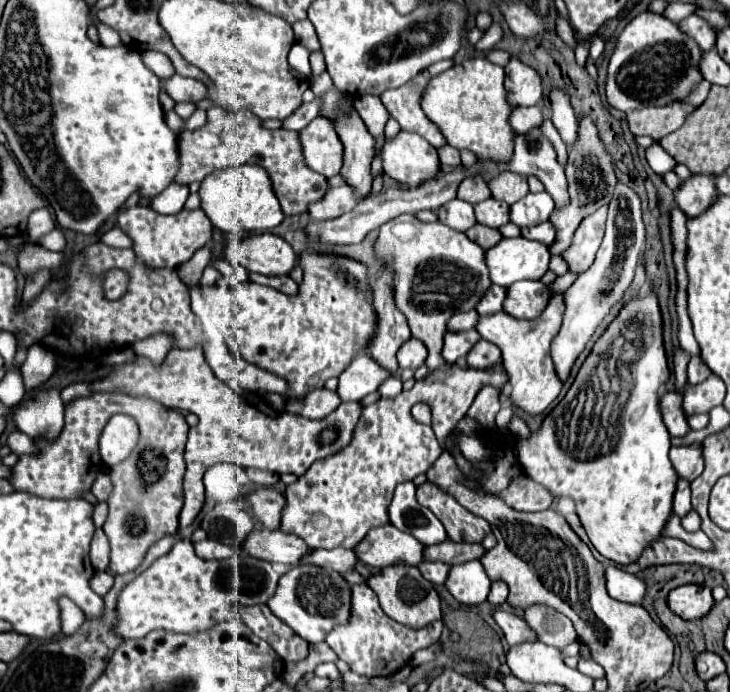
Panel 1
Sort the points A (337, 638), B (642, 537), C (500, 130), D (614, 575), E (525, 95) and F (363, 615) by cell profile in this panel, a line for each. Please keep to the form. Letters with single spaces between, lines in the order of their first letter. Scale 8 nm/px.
A F
B
C
D
E

